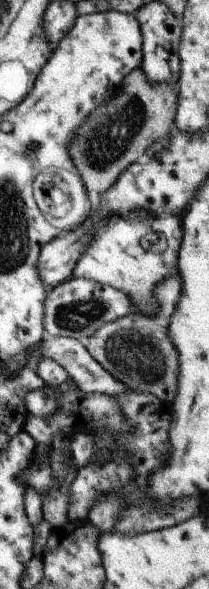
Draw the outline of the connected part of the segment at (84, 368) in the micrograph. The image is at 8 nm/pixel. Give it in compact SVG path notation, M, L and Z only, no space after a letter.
M56 337L52 341L42 341L40 353L44 358L50 357L66 369L69 381L86 395L90 393L104 393L112 397L122 395L128 387L114 379L102 365L100 365L80 340L71 337Z

